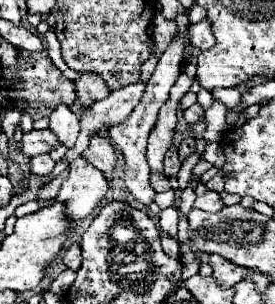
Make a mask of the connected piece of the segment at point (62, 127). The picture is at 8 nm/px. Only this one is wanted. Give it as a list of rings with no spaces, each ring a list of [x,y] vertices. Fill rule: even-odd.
[[[58,105],[50,115],[50,131],[54,131],[64,147],[74,147],[78,137],[78,117],[66,105]]]

